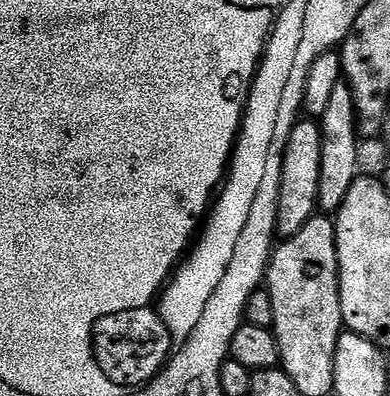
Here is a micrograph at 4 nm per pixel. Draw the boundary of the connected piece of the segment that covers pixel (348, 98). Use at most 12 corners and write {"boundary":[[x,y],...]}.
{"boundary":[[340,83],[321,125],[316,208],[335,215],[359,176],[357,112]]}

